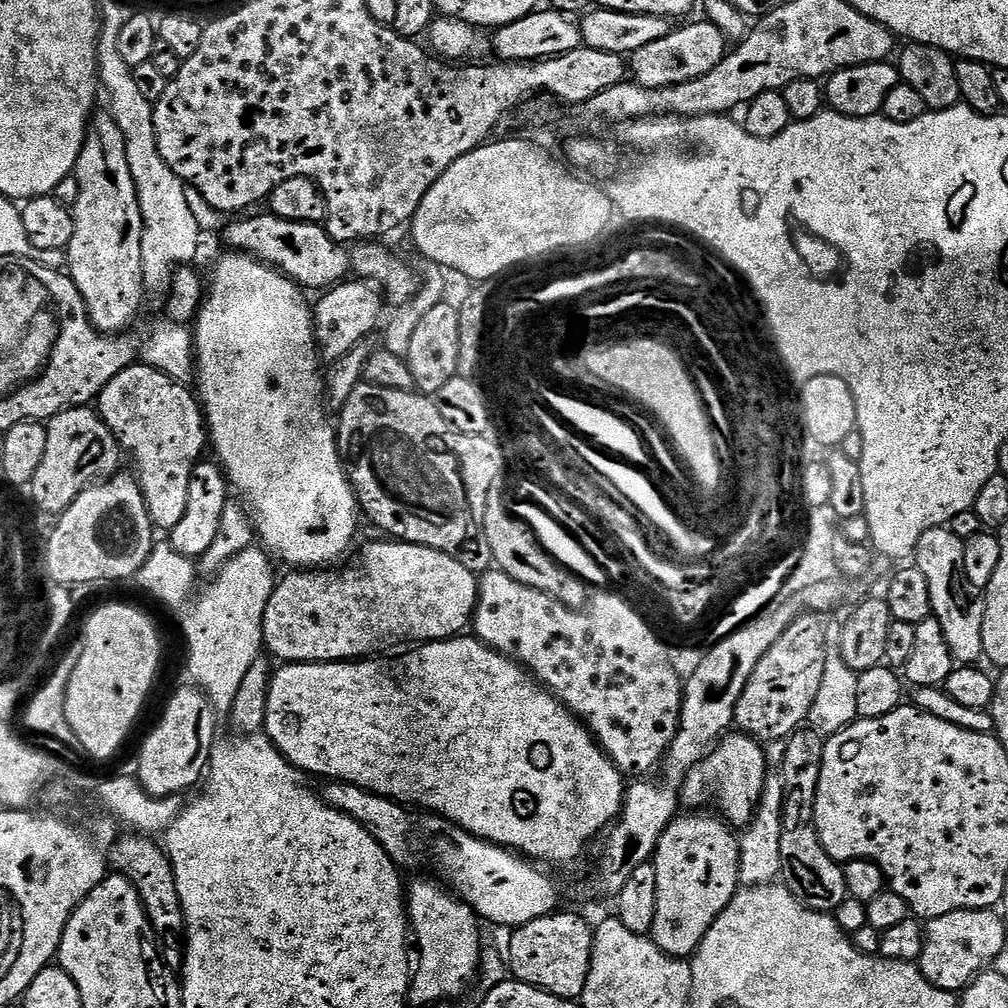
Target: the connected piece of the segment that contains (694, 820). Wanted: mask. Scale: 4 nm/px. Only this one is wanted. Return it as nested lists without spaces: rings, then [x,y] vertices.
[[[677,815],[656,847],[654,863],[658,874],[658,906],[650,939],[667,956],[688,958],[706,938],[710,926],[730,906],[741,887],[737,833],[719,815]]]

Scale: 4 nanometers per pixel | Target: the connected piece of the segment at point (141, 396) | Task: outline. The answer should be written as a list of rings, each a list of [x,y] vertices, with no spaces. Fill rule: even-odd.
[[[137,362],[132,364],[126,370],[122,370],[119,374],[112,379],[108,385],[105,386],[100,392],[98,397],[98,411],[102,419],[106,422],[106,426],[109,430],[116,435],[116,440],[120,444],[121,449],[125,453],[128,452],[132,455],[132,460],[136,463],[136,469],[134,469],[134,475],[140,482],[140,492],[144,496],[146,502],[146,510],[150,514],[153,525],[157,529],[164,528],[164,530],[171,530],[174,526],[178,526],[178,521],[186,514],[186,497],[190,494],[190,474],[194,470],[194,466],[199,464],[202,457],[205,455],[204,444],[209,443],[210,436],[206,431],[206,417],[202,411],[202,405],[195,395],[192,396],[188,393],[189,389],[185,385],[180,384],[176,380],[172,380],[166,374],[159,372],[158,369],[150,367],[143,362]]]

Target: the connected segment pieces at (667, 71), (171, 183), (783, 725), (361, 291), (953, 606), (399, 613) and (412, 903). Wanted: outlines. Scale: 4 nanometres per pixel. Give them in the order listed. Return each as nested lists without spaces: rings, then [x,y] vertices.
[[[701,23],[677,27],[666,34],[666,38],[658,38],[658,42],[650,42],[650,46],[642,46],[642,50],[633,52],[630,57],[631,79],[647,88],[665,88],[710,74],[710,70],[714,70],[726,55],[726,39],[718,26]]]
[[[104,2],[101,5],[101,30],[100,30],[100,38],[97,44],[96,49],[96,61],[97,61],[97,75],[98,80],[101,86],[101,89],[104,90],[108,96],[108,104],[106,104],[108,111],[111,113],[112,117],[115,118],[115,121],[118,122],[119,129],[122,130],[123,137],[126,138],[126,152],[127,152],[127,161],[130,164],[130,172],[131,177],[134,178],[135,182],[135,190],[138,194],[139,198],[139,208],[142,210],[142,218],[143,218],[143,236],[142,236],[142,270],[143,270],[143,282],[144,289],[147,293],[154,294],[163,294],[167,295],[172,288],[173,278],[175,276],[175,272],[177,268],[191,265],[194,261],[192,261],[198,254],[198,250],[200,248],[200,222],[190,204],[190,197],[187,185],[182,181],[178,175],[174,174],[172,168],[166,164],[165,160],[161,157],[161,152],[158,150],[157,144],[157,136],[154,134],[154,120],[153,120],[153,110],[155,105],[146,100],[143,95],[141,95],[141,91],[137,88],[137,85],[134,81],[133,69],[128,67],[127,63],[123,61],[122,54],[119,53],[118,49],[118,39],[119,39],[119,31],[122,30],[122,26],[125,25],[127,20],[127,13],[123,12],[123,10],[114,2]]]
[[[816,614],[797,616],[782,630],[782,638],[762,654],[750,682],[746,682],[746,690],[742,690],[742,698],[738,698],[734,724],[743,735],[761,742],[788,739],[807,721],[826,665],[829,637],[824,636],[820,620],[823,619]]]
[[[352,278],[337,284],[335,288],[327,289],[321,296],[324,297],[314,304],[316,342],[323,355],[329,361],[334,361],[354,350],[354,346],[377,331],[380,315],[386,305],[386,293],[378,280]]]
[[[947,526],[926,530],[926,534],[922,534],[916,543],[914,564],[922,570],[922,575],[930,585],[932,615],[942,626],[942,634],[946,634],[946,646],[950,646],[953,661],[960,666],[972,666],[979,661],[976,659],[984,656],[984,601],[966,578],[966,570],[962,566],[963,553],[964,541],[950,534]]]
[[[388,543],[392,544],[370,545],[361,554],[356,569],[292,570],[288,576],[282,576],[263,614],[265,649],[285,663],[341,663],[371,657],[368,655],[379,644],[392,648],[399,640],[431,642],[461,635],[474,620],[480,594],[477,573],[462,566],[458,558],[442,554],[442,550],[421,544]]]
[[[420,880],[413,888],[411,885],[406,896],[414,944],[420,947],[420,973],[417,976],[415,973],[410,984],[410,1000],[413,1005],[436,1004],[439,1000],[462,995],[478,980],[482,968],[482,921],[475,909],[453,895],[443,883],[440,884],[432,880]]]

